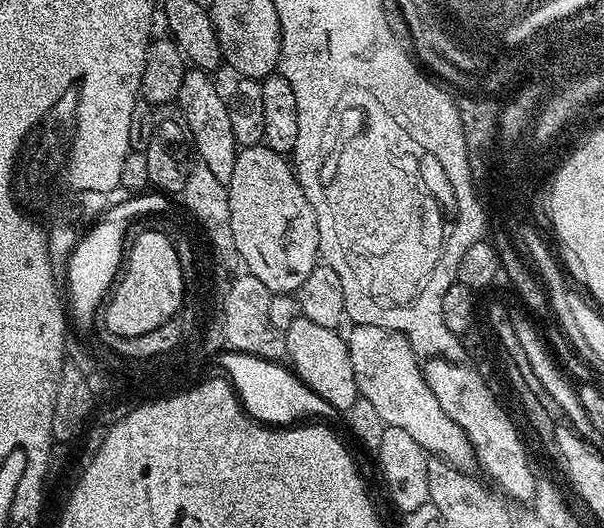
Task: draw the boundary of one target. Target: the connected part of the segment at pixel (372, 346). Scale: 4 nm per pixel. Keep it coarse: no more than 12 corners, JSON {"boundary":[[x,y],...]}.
{"boundary":[[352,325],[360,396],[436,459],[467,470],[468,436],[442,411],[398,331]]}

